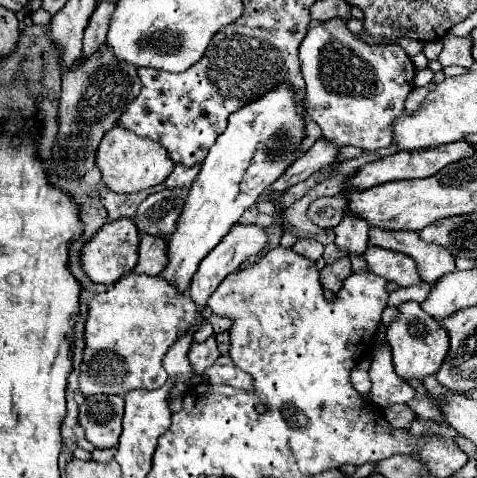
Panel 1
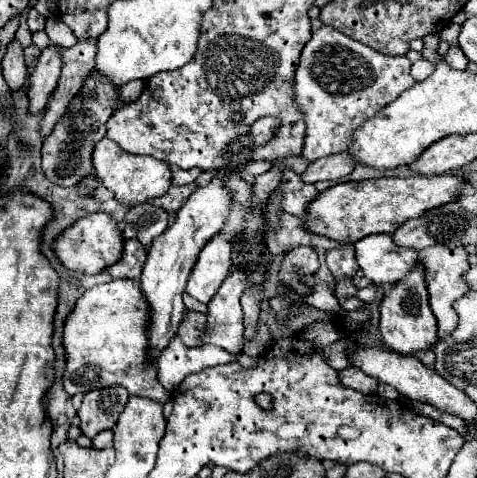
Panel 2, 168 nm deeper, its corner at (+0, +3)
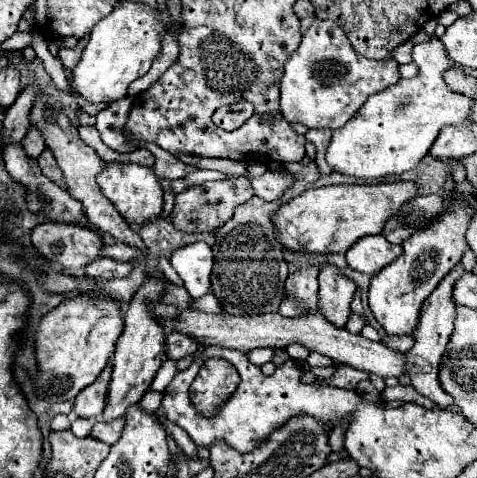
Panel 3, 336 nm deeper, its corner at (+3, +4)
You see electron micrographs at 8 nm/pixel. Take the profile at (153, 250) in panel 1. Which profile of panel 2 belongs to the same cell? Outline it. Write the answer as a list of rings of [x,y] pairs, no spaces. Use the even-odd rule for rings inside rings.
[[[126,240],[124,242],[124,256],[122,256],[122,260],[116,262],[106,272],[112,278],[132,278],[132,280],[138,280],[142,276],[142,268],[146,264],[146,256],[148,256],[148,250],[140,248],[140,242]]]

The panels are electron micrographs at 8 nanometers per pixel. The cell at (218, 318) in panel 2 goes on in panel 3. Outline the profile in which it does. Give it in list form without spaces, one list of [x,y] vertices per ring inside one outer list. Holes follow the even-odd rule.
[[[167,333],[165,345],[167,345],[167,357],[175,359],[175,361],[189,357],[197,351],[195,339],[187,339],[187,335],[183,335],[183,333]]]

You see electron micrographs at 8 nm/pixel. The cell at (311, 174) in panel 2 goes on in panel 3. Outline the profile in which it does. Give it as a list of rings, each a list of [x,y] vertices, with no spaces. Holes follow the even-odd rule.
[[[309,129],[305,133],[305,137],[307,137],[307,141],[311,141],[317,147],[317,165],[319,165],[319,171],[321,173],[331,173],[333,169],[325,161],[325,147],[329,145],[331,131],[329,129]]]

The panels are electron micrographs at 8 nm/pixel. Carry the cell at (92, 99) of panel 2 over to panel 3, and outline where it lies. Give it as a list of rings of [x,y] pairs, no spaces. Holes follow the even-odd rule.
[[[45,149],[45,151],[39,155],[37,163],[39,163],[43,175],[49,177],[53,183],[61,183],[61,181],[63,181],[63,173],[61,173],[61,169],[57,167],[57,163],[55,163],[55,159],[53,159],[53,155],[51,155],[49,149]]]

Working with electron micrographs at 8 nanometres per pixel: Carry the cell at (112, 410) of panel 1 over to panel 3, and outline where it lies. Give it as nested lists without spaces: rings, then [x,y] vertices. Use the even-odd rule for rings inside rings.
[[[107,363],[105,371],[101,371],[101,375],[97,377],[97,381],[95,381],[93,385],[85,387],[85,389],[75,397],[73,411],[75,411],[79,417],[99,421],[99,419],[101,419],[101,413],[103,413],[103,409],[105,409],[109,381],[111,381],[111,363]]]

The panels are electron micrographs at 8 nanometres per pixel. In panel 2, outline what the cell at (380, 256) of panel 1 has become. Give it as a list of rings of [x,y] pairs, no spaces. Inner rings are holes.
[[[390,234],[366,236],[354,242],[354,248],[360,270],[374,284],[398,284],[402,278],[408,276],[418,260],[416,250],[396,246]]]

